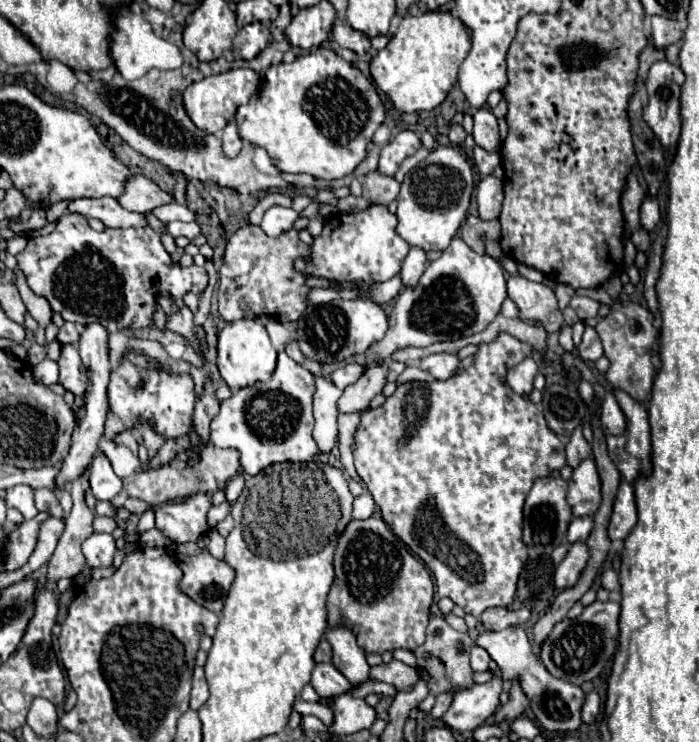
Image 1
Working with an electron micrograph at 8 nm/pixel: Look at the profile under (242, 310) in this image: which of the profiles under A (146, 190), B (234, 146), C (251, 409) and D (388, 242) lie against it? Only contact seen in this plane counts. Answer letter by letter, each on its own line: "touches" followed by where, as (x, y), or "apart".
A: apart
B: apart
C: apart
D: touches (296, 258)

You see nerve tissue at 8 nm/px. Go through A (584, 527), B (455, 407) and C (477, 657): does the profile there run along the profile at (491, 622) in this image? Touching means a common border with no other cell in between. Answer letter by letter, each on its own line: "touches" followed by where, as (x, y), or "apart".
A: apart
B: touches (493, 607)
C: apart

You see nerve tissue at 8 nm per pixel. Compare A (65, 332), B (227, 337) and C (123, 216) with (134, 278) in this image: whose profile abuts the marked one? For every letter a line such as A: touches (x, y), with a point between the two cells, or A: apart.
A: touches (73, 323)
B: apart
C: touches (126, 227)

